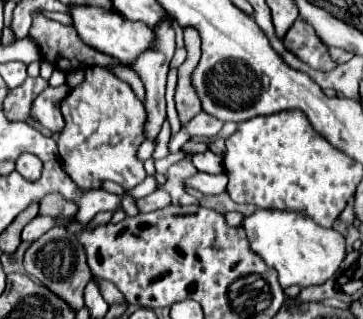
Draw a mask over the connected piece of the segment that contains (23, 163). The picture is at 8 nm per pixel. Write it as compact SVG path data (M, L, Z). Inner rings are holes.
M23 153L23 155L17 159L17 171L19 171L25 179L29 179L29 181L35 181L35 179L41 177L41 167L43 167L41 159L35 157L35 155L31 155L31 153Z

